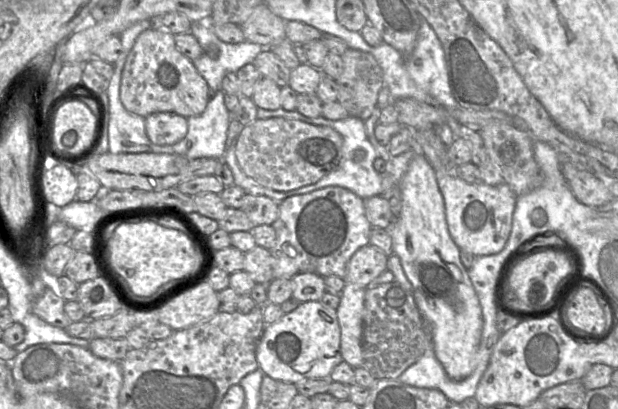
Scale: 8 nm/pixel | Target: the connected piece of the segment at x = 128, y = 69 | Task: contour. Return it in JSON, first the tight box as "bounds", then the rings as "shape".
{"bounds":[119,29,210,118],"shape":[[[147,29],[136,39],[121,74],[119,97],[124,108],[141,117],[170,112],[185,118],[202,114],[210,89],[193,62],[179,52],[174,35],[166,30]]]}

